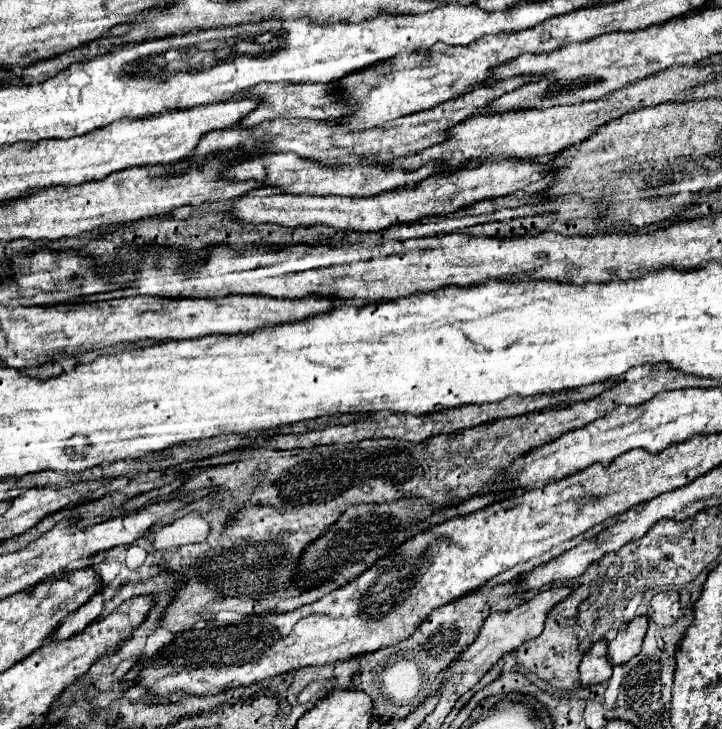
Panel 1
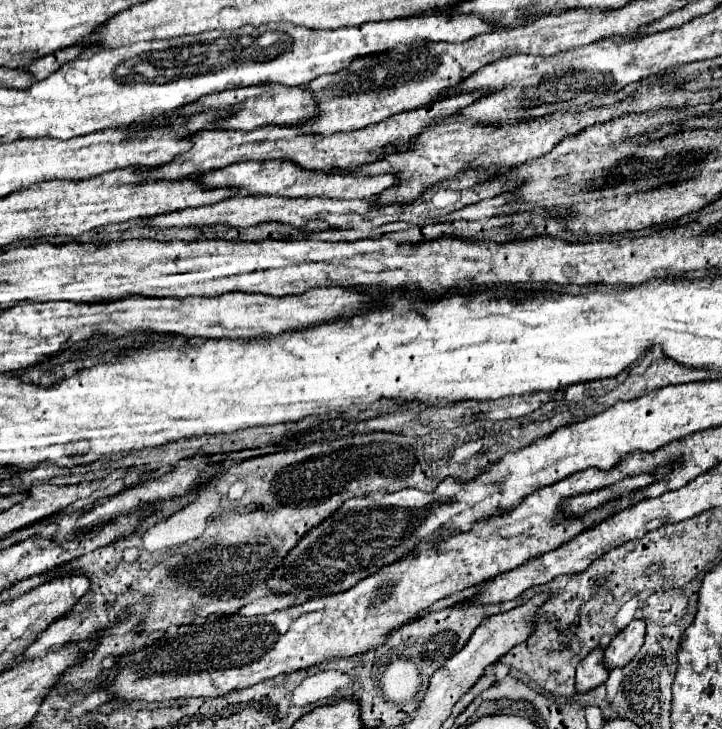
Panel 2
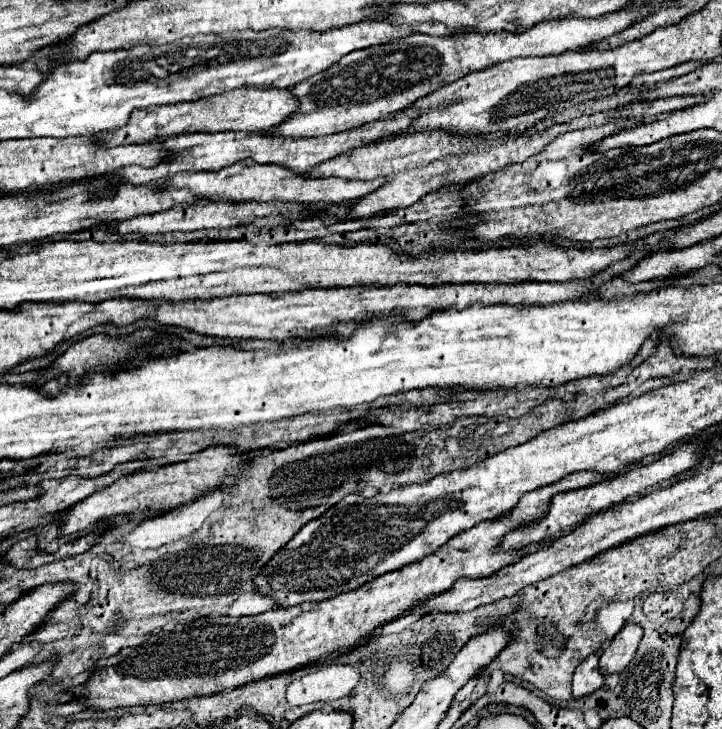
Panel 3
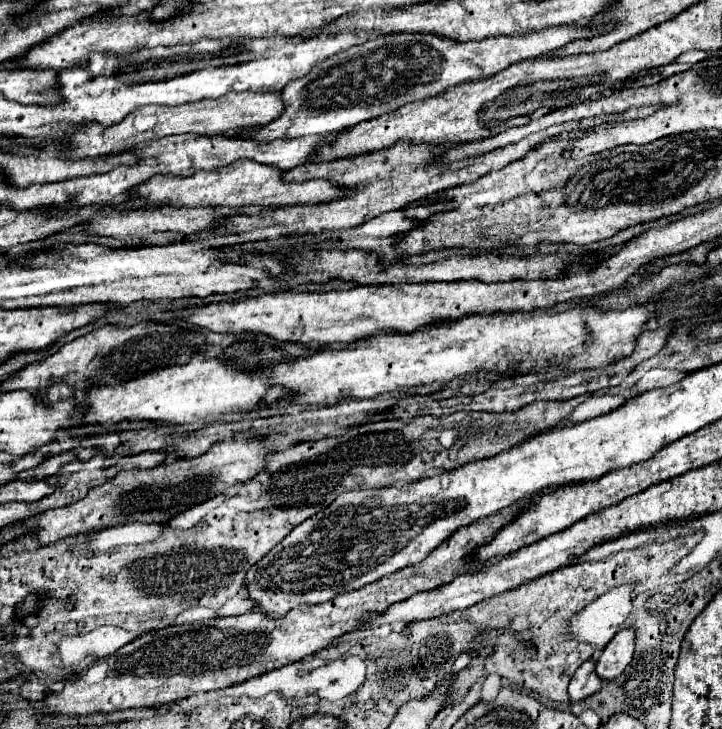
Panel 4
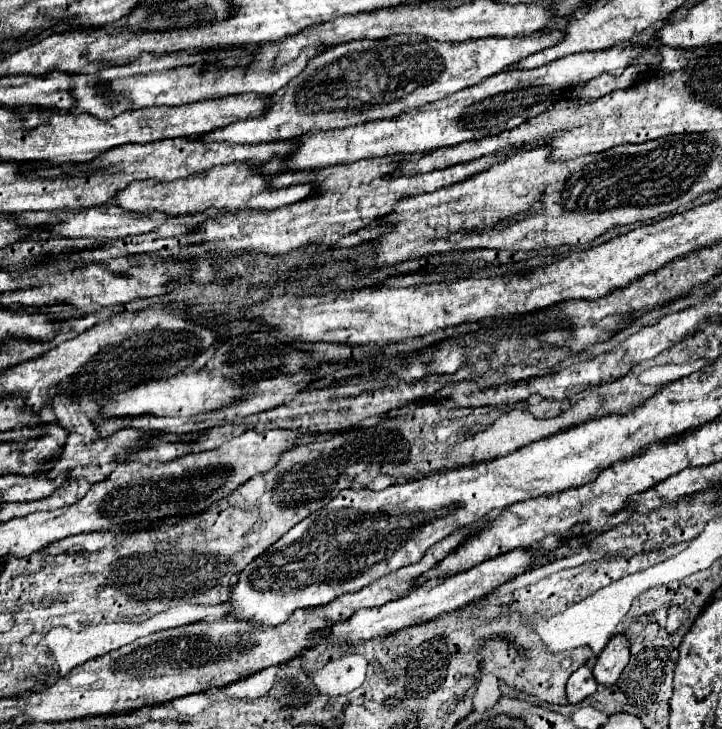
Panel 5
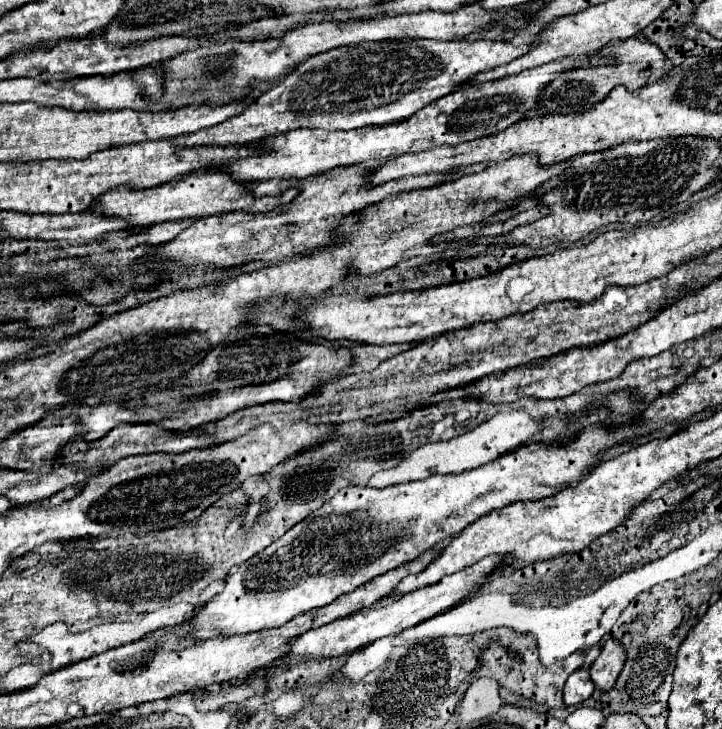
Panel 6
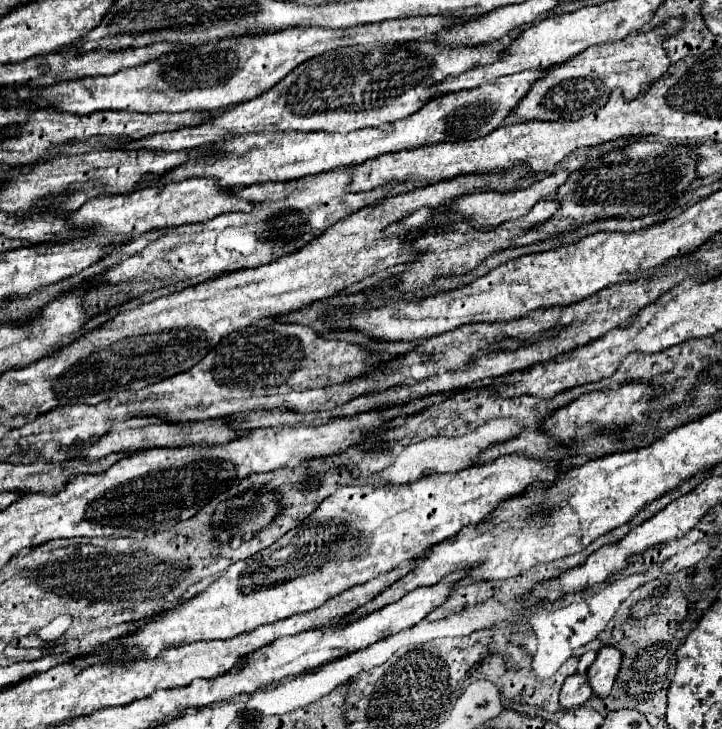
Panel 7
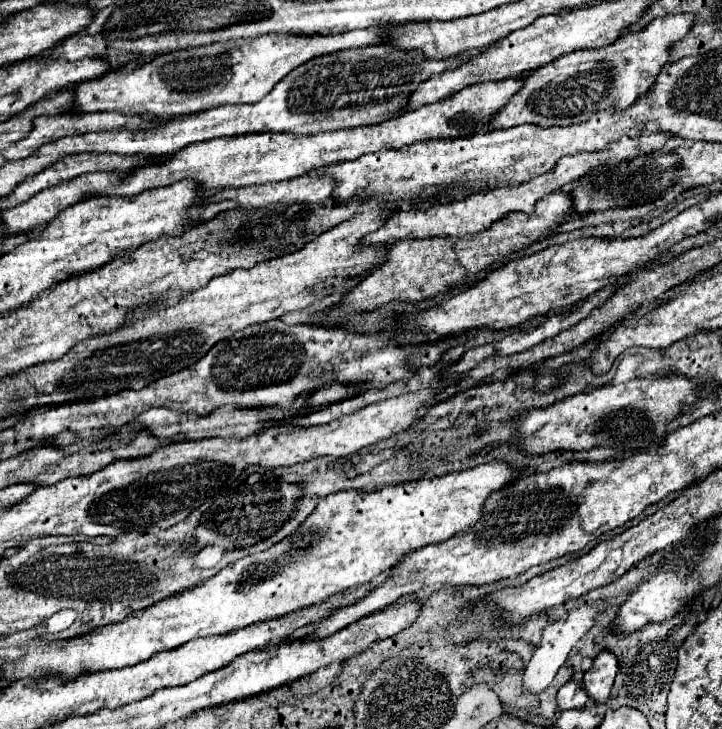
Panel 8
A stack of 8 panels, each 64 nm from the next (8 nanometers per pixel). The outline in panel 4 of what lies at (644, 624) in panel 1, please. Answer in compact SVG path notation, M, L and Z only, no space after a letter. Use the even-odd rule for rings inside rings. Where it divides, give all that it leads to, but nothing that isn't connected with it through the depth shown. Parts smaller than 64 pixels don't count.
M620 630L614 640L602 650L598 662L596 662L596 674L600 680L616 680L624 668L630 664L634 656L634 632L632 630Z

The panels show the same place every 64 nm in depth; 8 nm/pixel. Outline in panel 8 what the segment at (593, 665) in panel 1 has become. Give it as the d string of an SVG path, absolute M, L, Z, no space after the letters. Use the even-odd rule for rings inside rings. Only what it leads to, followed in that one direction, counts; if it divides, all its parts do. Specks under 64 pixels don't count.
M574 680L566 682L558 690L556 702L558 702L560 710L580 710L580 708L584 708L584 704L588 702L588 696L586 696L586 690L582 688L582 682L574 682Z

